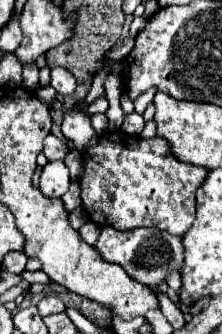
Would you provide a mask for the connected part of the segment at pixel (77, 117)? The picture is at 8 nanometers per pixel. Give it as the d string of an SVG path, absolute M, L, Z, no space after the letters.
M75 110L65 112L61 132L63 132L65 140L69 140L73 144L73 148L79 152L87 150L97 140L95 130L91 128L91 120L85 112L75 112Z

